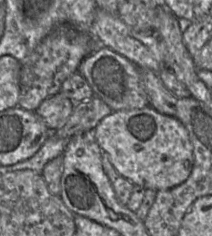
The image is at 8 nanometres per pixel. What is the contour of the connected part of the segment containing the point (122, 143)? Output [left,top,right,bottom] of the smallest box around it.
[92,106,194,190]

